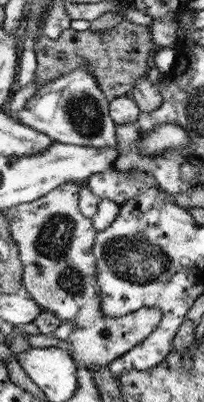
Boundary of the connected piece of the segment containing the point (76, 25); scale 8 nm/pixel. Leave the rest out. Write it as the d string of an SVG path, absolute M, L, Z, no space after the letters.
M73 19L69 26L69 29L63 30L55 39L49 39L39 32L34 37L34 42L30 42L37 60L37 69L32 82L41 88L84 65L94 75L107 101L130 95L136 81L142 75L146 75L150 67L150 59L158 49L151 39L148 26L133 24L125 19L104 32L91 31L86 28L82 19Z

